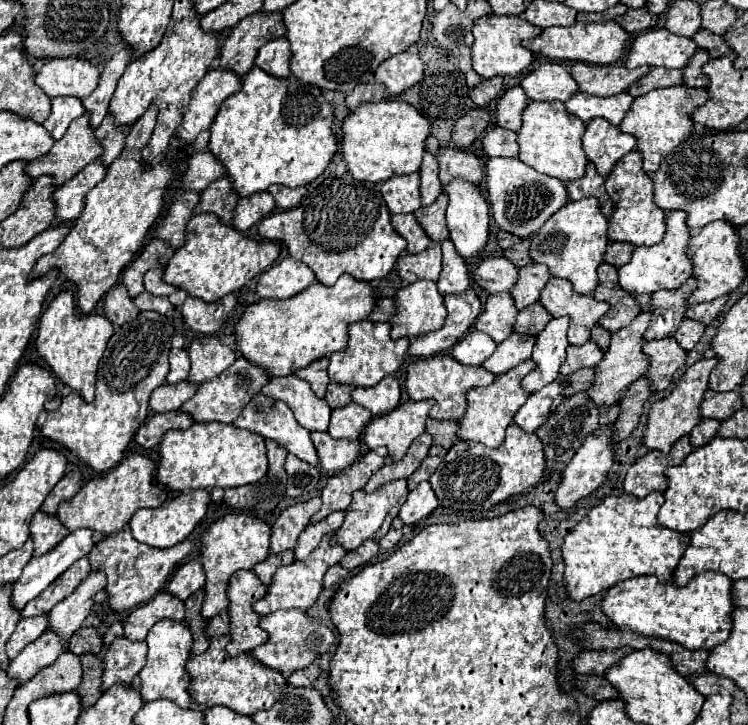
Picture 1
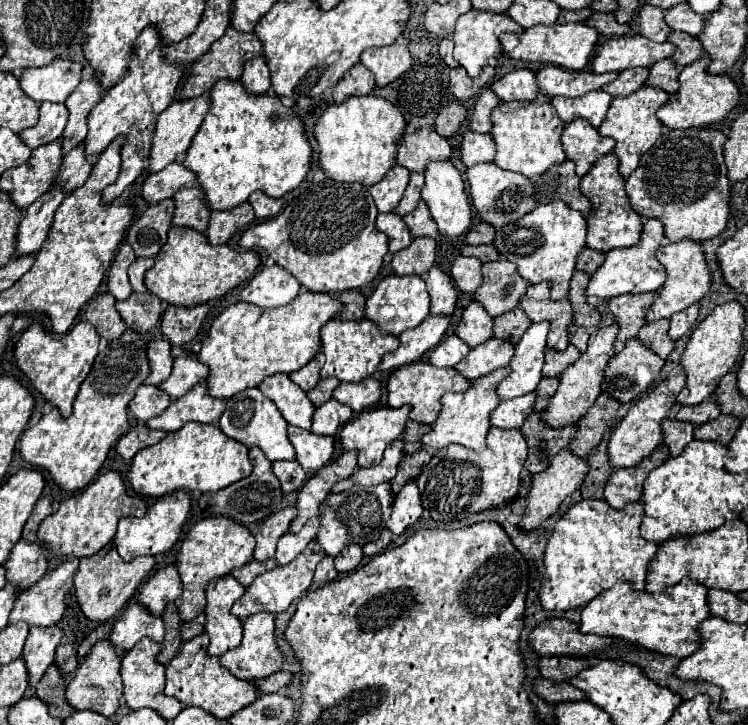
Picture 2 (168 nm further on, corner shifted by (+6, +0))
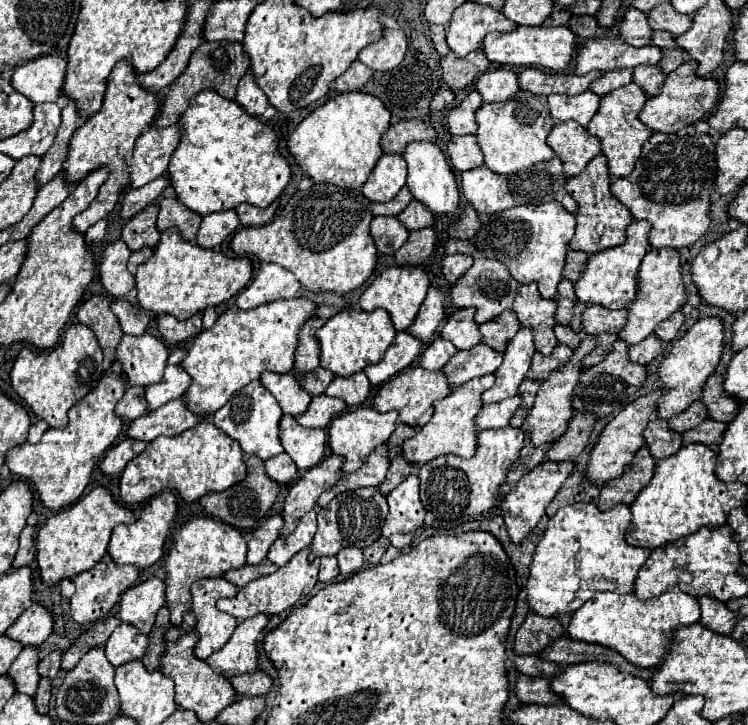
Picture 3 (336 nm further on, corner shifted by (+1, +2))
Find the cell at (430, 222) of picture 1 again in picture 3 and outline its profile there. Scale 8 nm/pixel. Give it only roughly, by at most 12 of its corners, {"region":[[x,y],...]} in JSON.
{"region":[[420,201],[398,215],[408,231],[434,225],[434,215]]}

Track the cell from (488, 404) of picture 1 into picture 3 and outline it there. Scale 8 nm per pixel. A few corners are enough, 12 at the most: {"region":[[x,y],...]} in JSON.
{"region":[[478,377],[434,403],[432,419],[404,443],[410,463],[474,457],[482,393]]}

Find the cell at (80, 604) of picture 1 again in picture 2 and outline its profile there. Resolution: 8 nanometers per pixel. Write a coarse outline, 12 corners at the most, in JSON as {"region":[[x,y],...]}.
{"region":[[31,627],[23,647],[29,687],[55,659],[59,627]]}

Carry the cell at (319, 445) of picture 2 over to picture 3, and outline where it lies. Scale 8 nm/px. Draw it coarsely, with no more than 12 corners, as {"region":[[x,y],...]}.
{"region":[[284,415],[280,441],[300,471],[326,457],[326,431]]}

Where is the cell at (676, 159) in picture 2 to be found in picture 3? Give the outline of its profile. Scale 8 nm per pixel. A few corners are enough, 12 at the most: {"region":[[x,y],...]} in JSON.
{"region":[[654,133],[610,189],[652,247],[712,225],[714,137]]}

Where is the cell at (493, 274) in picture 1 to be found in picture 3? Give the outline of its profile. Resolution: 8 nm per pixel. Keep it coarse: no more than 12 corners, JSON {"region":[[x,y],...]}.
{"region":[[446,255],[442,273],[454,283],[470,269],[470,255]]}

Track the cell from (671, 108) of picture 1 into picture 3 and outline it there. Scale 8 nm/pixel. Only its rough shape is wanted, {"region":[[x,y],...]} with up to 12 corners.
{"region":[[636,83],[602,97],[588,133],[614,177],[632,173],[652,131]]}

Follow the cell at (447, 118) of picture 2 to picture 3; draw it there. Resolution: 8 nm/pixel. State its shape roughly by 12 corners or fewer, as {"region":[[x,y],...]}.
{"region":[[442,88],[434,95],[431,110],[442,112],[453,106],[452,90]]}

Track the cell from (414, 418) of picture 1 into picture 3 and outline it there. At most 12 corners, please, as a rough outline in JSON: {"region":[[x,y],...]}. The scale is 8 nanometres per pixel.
{"region":[[372,407],[342,413],[328,427],[328,445],[346,457],[344,473],[396,429],[398,411]]}

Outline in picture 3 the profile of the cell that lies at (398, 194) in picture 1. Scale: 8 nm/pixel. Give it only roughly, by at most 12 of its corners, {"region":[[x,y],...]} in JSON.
{"region":[[384,155],[362,187],[386,203],[406,185],[402,155]]}

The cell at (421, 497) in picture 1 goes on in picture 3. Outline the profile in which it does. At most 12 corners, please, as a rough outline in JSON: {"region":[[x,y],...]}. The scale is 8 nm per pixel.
{"region":[[418,475],[388,495],[382,535],[398,549],[412,543],[426,509]]}

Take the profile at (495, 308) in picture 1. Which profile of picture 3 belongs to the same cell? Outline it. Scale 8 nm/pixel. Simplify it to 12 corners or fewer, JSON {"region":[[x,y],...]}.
{"region":[[458,309],[440,329],[440,337],[458,349],[482,341],[474,309]]}

